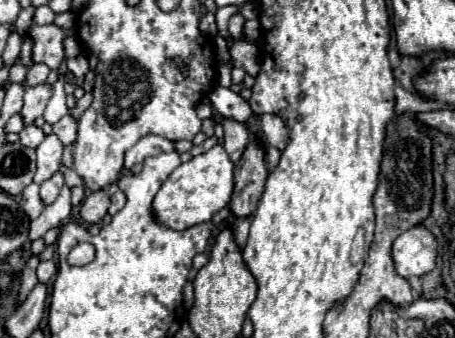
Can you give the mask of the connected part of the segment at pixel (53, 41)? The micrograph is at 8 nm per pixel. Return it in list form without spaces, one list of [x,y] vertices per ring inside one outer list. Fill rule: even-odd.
[[[48,24],[48,26],[34,26],[30,36],[34,38],[34,62],[42,62],[48,68],[58,68],[66,56],[64,56],[64,40],[68,36],[74,36],[72,30],[64,30],[56,24]]]

